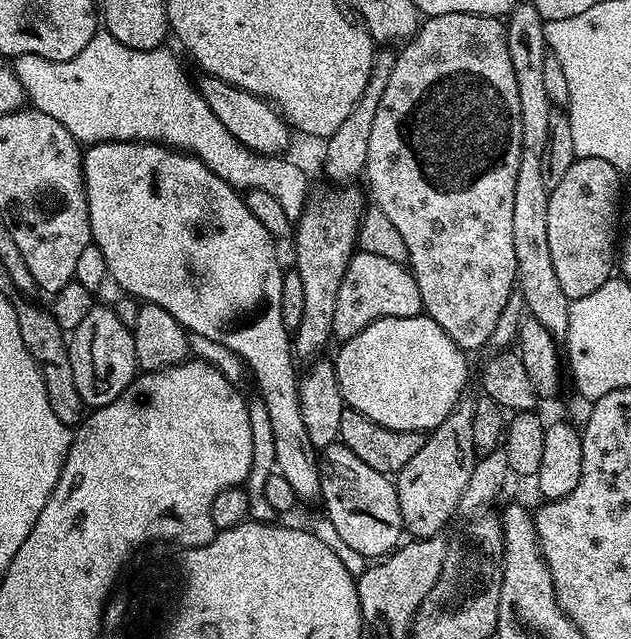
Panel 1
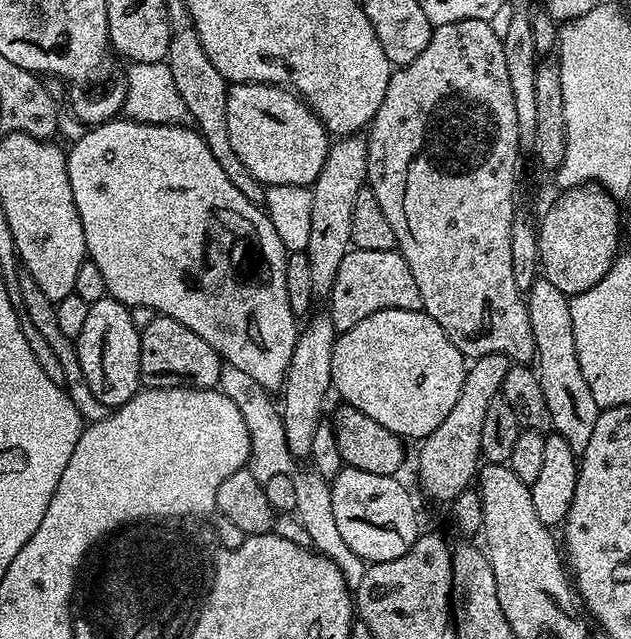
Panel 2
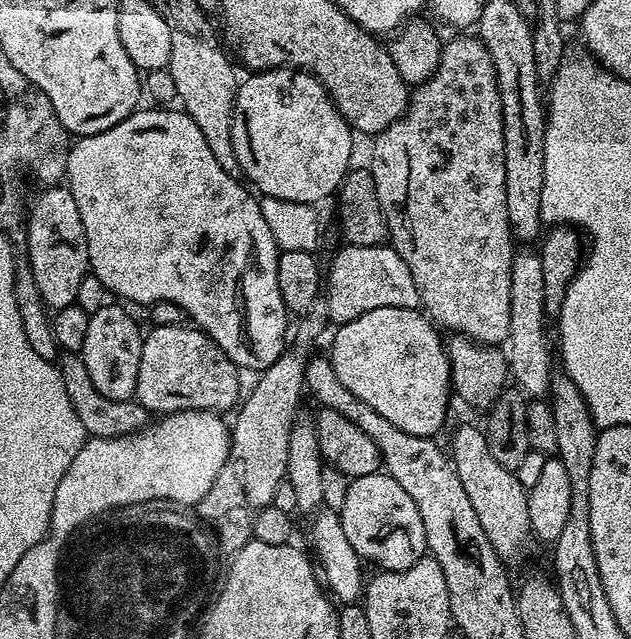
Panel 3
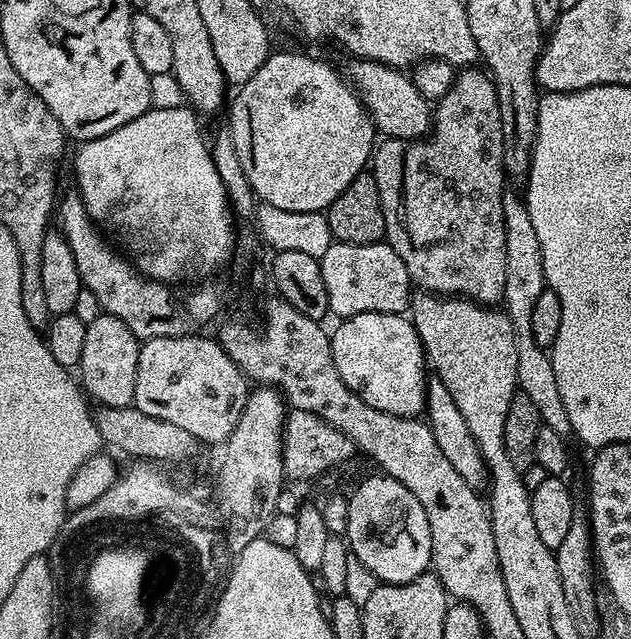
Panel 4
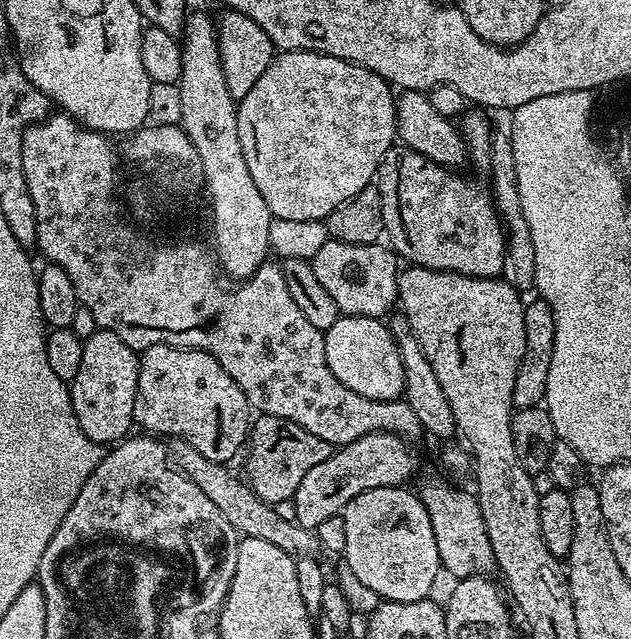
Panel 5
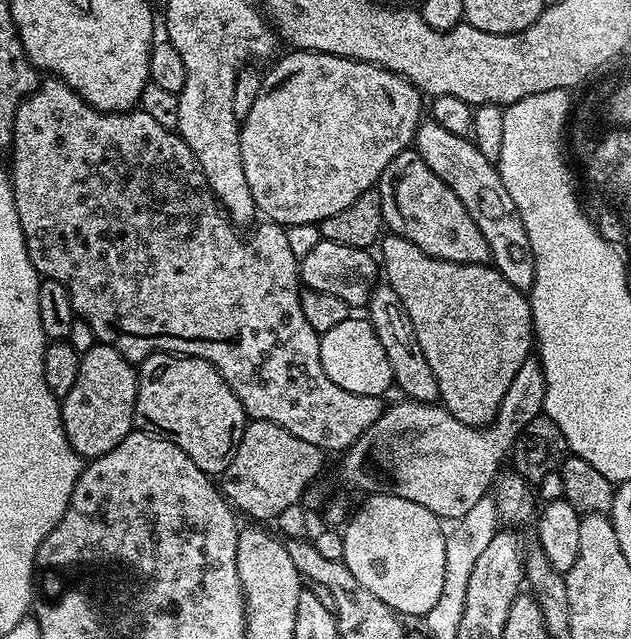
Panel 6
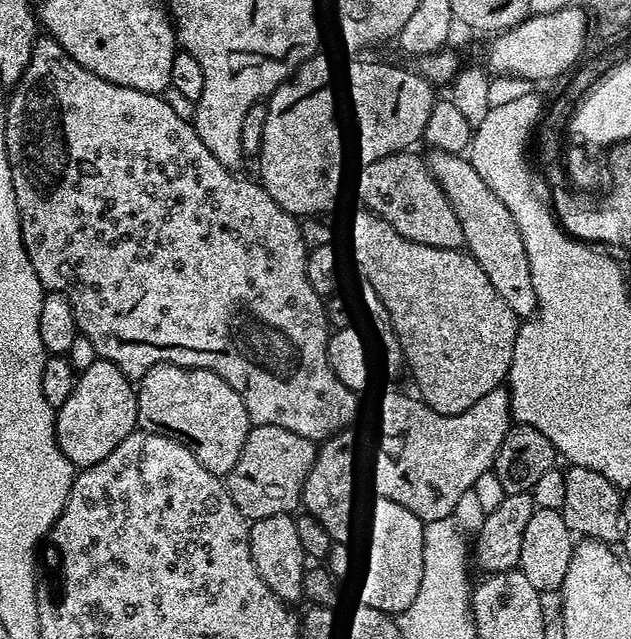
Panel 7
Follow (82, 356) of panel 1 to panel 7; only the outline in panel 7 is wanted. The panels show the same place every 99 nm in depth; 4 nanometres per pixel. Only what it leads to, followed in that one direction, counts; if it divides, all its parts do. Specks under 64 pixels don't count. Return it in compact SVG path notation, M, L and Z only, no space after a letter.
M97 359L90 366L79 369L66 402L54 412L54 437L61 455L69 460L73 469L89 468L122 438L136 428L136 398L133 385L108 360Z

